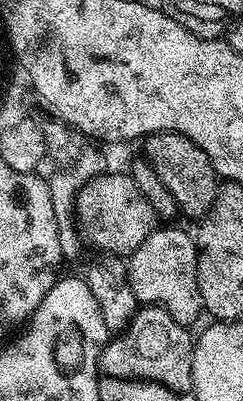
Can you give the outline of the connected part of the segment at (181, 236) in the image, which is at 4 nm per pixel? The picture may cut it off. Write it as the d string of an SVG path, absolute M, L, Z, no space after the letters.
M164 224L150 232L134 253L127 255L128 283L134 288L137 303L160 306L178 324L191 327L205 313L202 292L198 292L198 260L196 239L191 233L179 230L176 224Z

